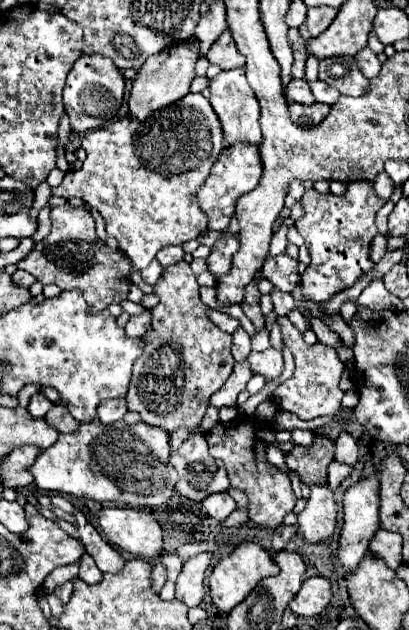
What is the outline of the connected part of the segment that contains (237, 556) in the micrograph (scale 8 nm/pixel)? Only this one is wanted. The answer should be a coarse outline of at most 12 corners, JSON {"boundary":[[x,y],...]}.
{"boundary":[[244,543],[210,575],[212,603],[230,613],[278,567]]}

